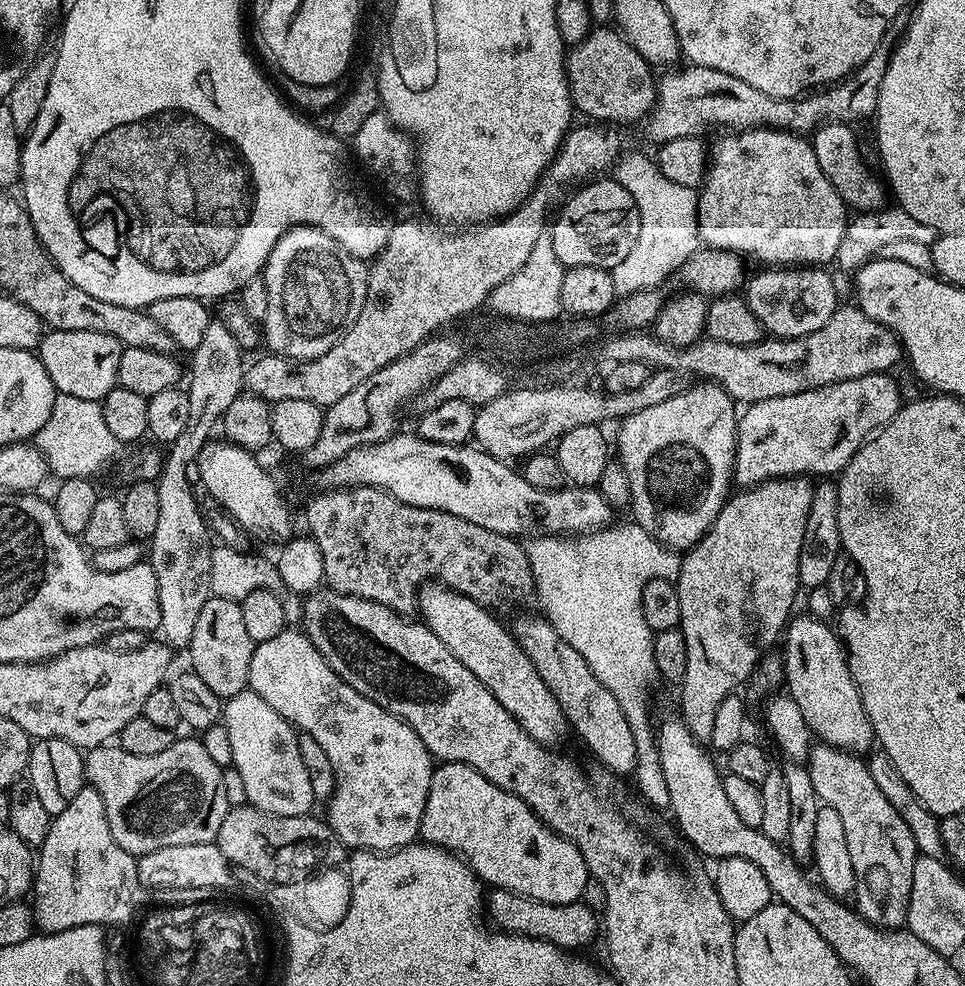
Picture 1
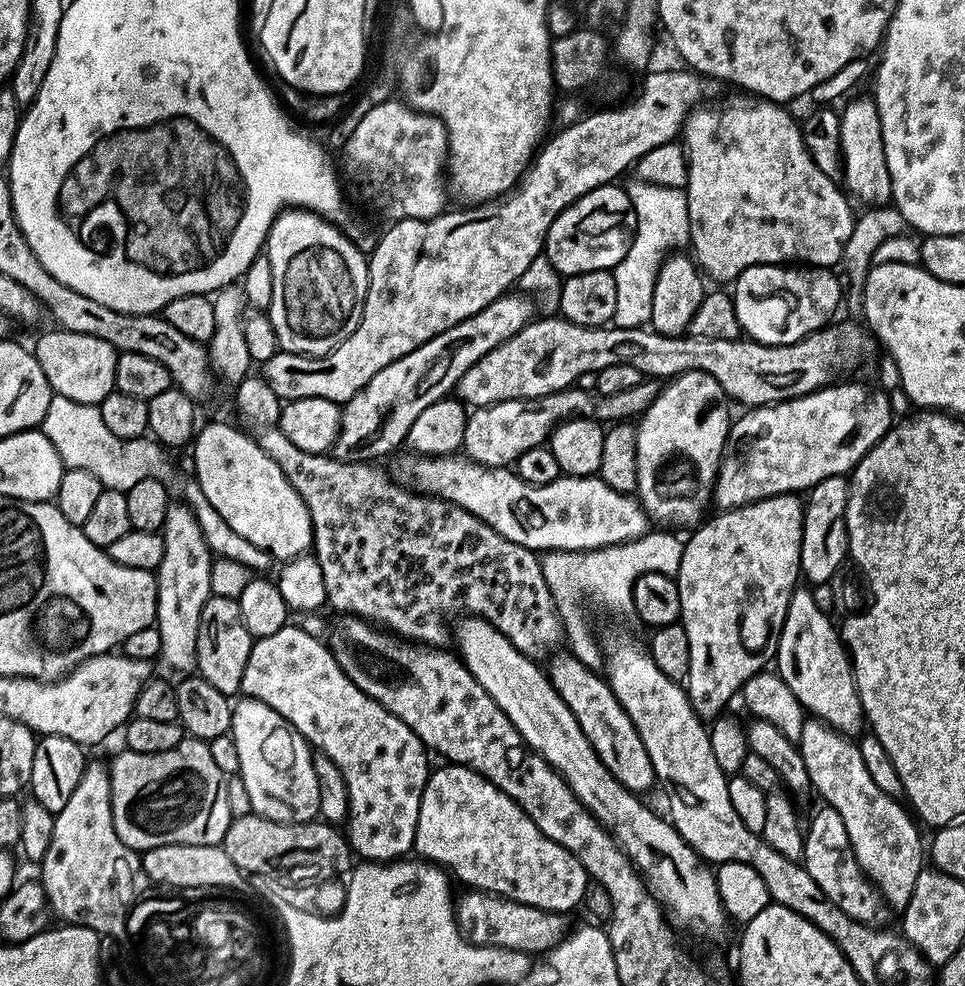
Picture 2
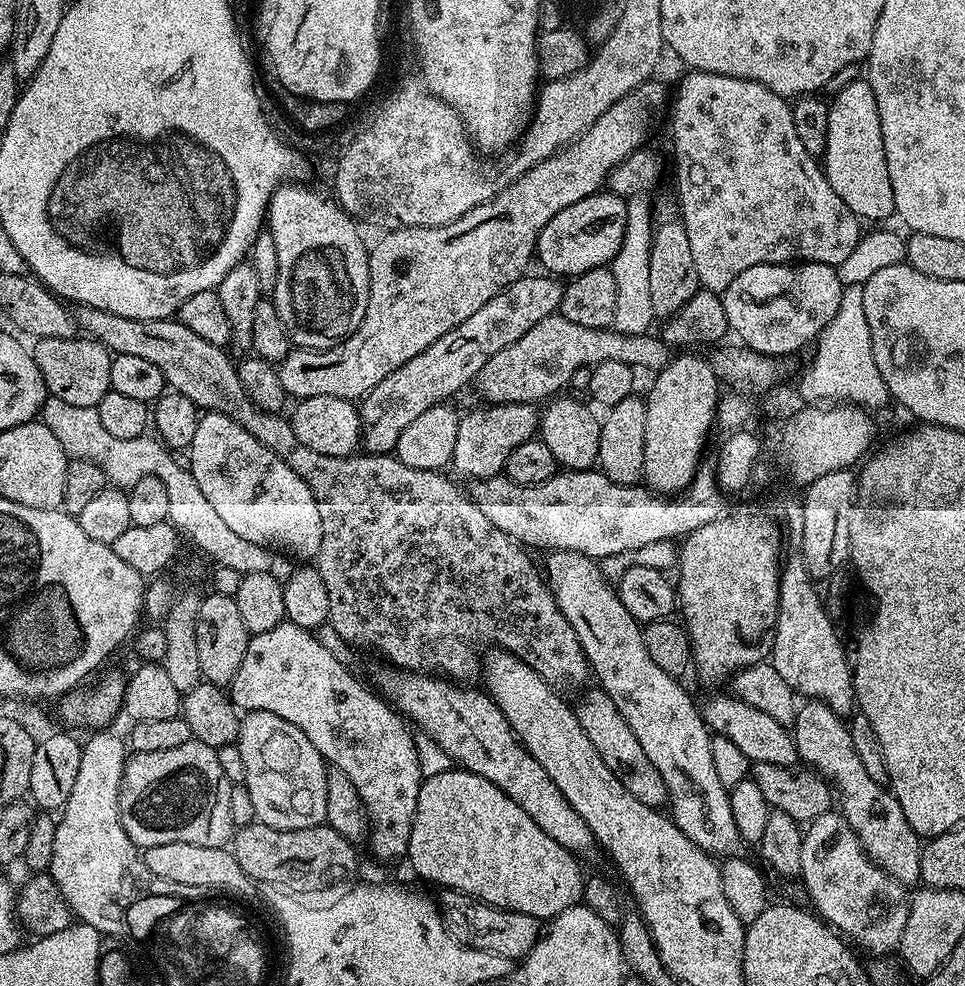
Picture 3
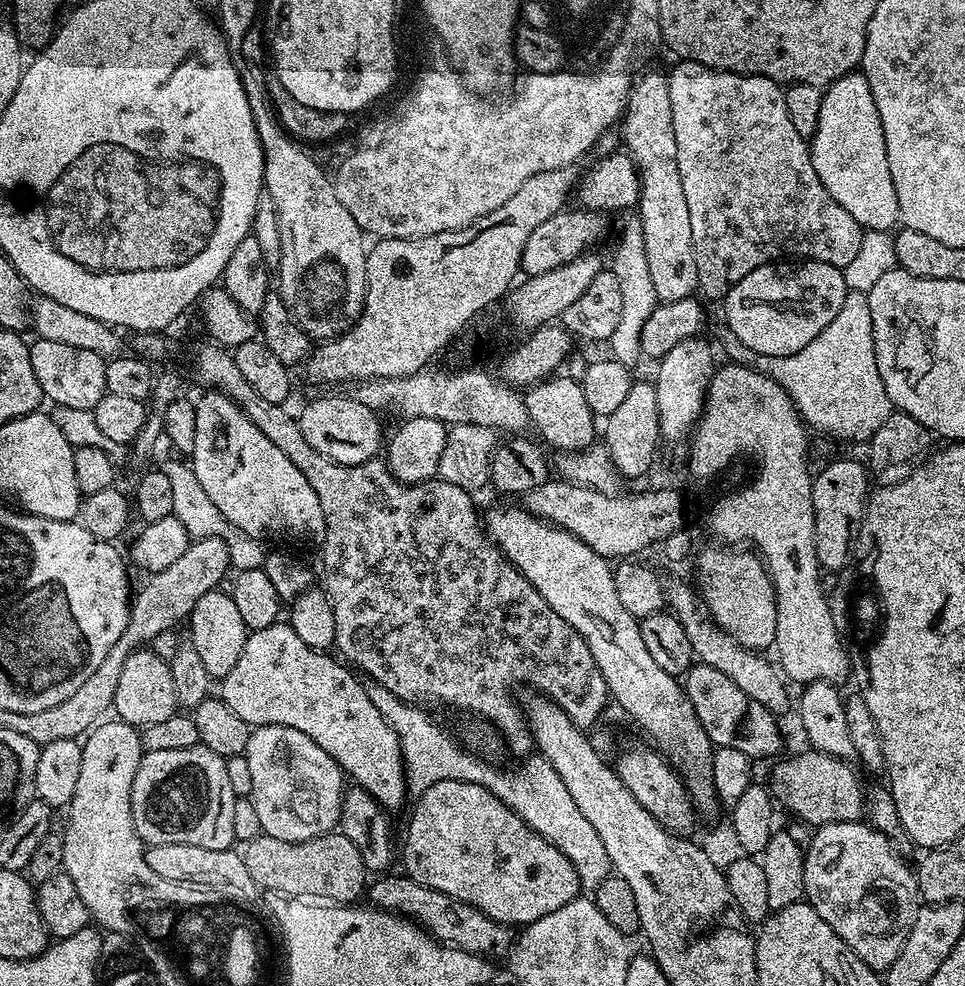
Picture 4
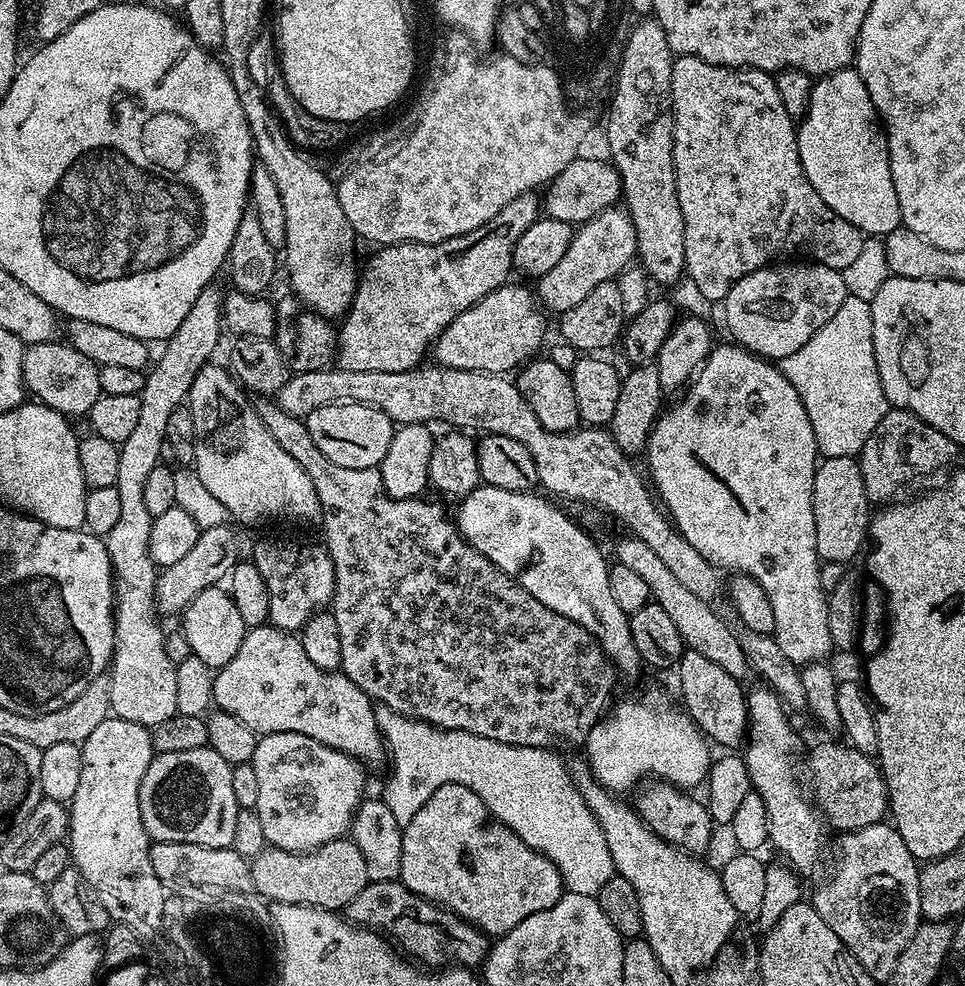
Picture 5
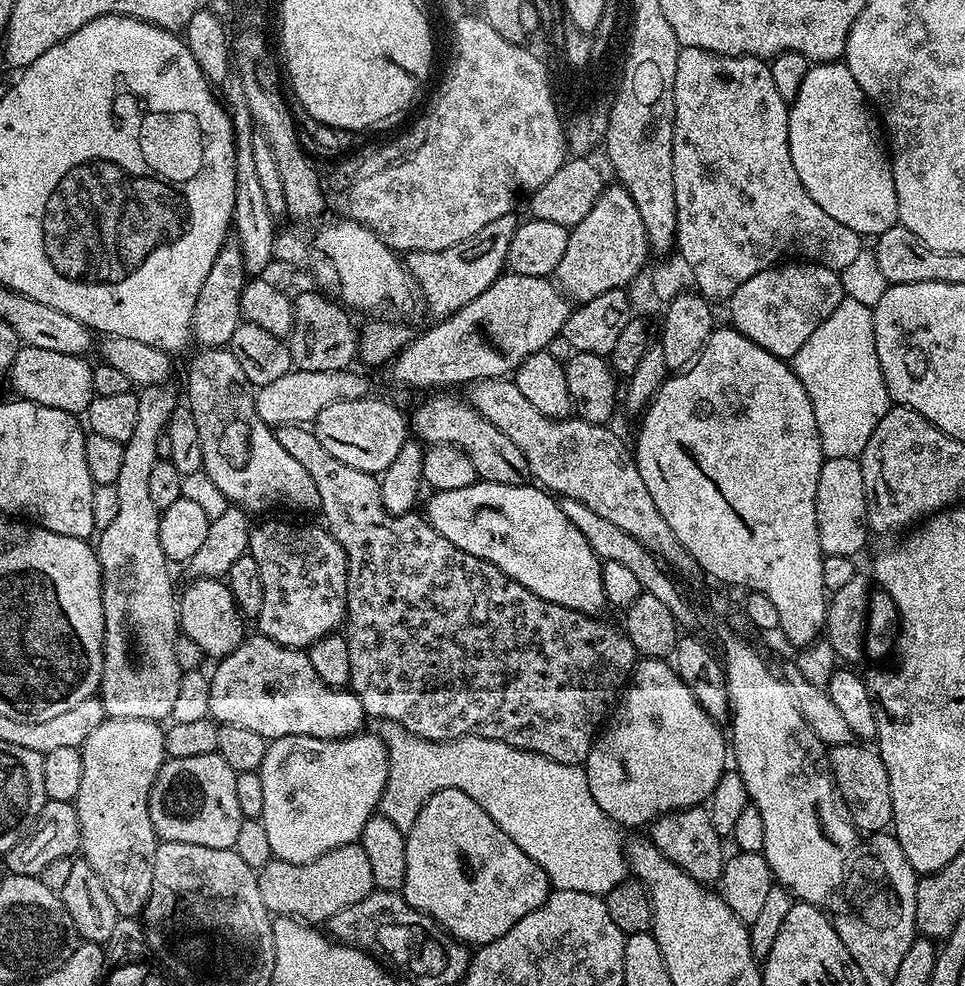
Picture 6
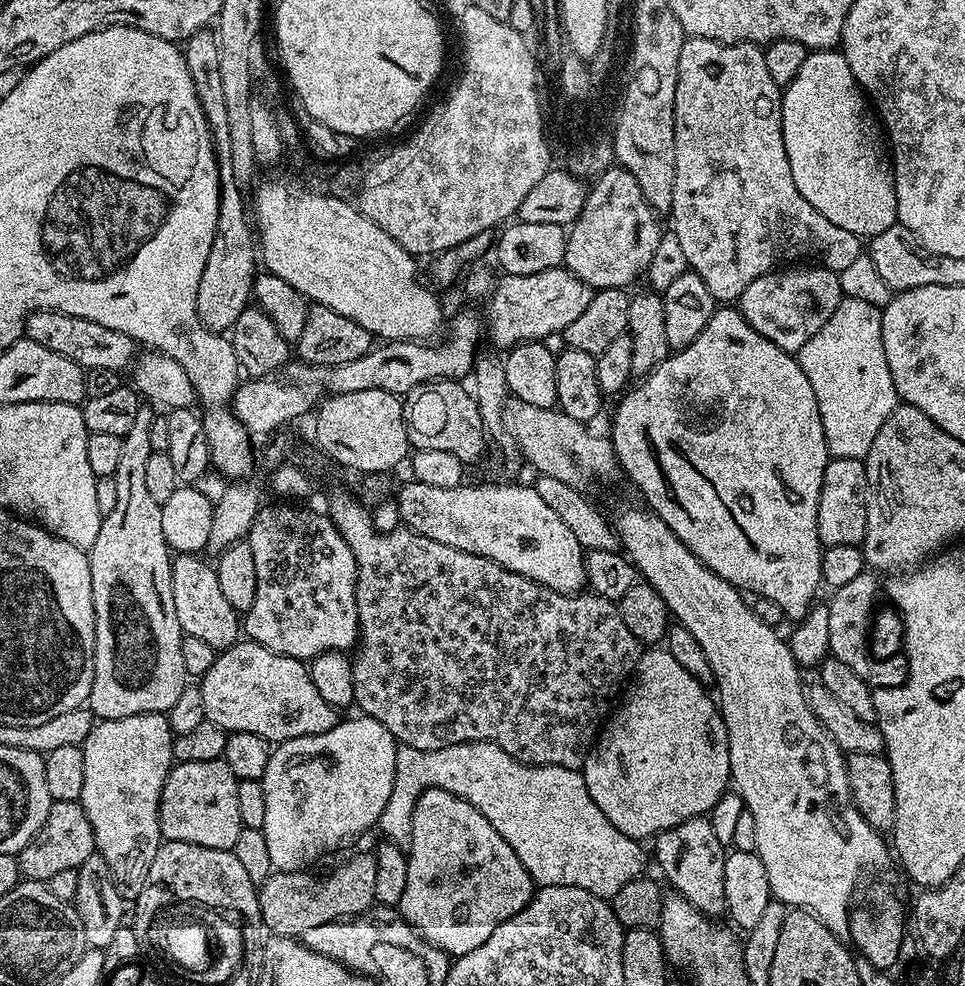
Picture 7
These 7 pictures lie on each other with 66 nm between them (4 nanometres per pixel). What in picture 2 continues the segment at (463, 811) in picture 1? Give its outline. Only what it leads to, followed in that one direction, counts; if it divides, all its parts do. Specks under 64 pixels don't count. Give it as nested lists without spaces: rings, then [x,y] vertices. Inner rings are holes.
[[[444,762],[441,765],[437,772],[435,769],[429,775],[426,786],[422,790],[422,806],[418,806],[418,826],[414,834],[415,855],[429,864],[443,868],[457,881],[460,879],[464,886],[477,892],[493,892],[495,896],[505,896],[507,900],[522,902],[526,906],[538,906],[542,910],[550,910],[551,912],[568,914],[571,913],[571,908],[579,909],[583,905],[586,886],[590,882],[589,874],[582,866],[582,862],[578,862],[578,858],[574,858],[574,854],[570,854],[570,850],[566,850],[562,846],[558,846],[558,842],[546,838],[546,834],[542,834],[542,830],[538,830],[538,826],[534,826],[532,819],[524,813],[522,806],[518,806],[518,802],[514,802],[514,798],[510,798],[505,792],[498,790],[498,786],[494,786],[489,780],[482,778],[482,774],[478,774],[461,764]]]

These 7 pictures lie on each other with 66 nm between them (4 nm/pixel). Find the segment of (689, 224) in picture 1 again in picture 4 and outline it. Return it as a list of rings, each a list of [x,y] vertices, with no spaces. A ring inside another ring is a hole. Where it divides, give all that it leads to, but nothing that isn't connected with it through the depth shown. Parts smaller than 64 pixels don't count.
[[[632,218],[624,224],[624,233],[620,236],[620,245],[616,248],[614,271],[618,278],[618,290],[622,293],[622,319],[618,321],[618,330],[611,341],[611,355],[618,362],[635,365],[640,356],[640,331],[646,318],[658,303],[654,294],[654,282],[650,282],[650,270],[646,266],[646,246],[642,242],[642,226],[639,219]]]

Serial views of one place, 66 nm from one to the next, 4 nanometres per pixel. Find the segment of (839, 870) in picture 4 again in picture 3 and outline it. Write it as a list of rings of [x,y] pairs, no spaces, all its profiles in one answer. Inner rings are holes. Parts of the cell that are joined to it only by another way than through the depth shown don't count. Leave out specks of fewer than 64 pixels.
[[[830,810],[807,821],[803,833],[799,879],[804,880],[804,888],[812,899],[811,907],[820,919],[857,949],[872,952],[868,954],[888,954],[891,948],[899,949],[906,930],[909,889],[864,851],[862,842],[839,811]]]

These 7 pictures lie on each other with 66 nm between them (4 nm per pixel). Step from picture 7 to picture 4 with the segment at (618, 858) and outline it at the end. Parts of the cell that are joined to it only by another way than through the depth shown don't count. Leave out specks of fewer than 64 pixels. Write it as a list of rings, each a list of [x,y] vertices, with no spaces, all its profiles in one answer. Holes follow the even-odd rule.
[[[363,681],[366,694],[370,694],[370,702],[378,709],[378,714],[390,722],[394,734],[398,734],[398,742],[404,759],[404,777],[408,783],[408,796],[419,798],[423,792],[430,790],[434,782],[450,782],[461,780],[462,782],[474,782],[490,794],[494,794],[518,818],[522,818],[542,838],[546,838],[574,866],[574,870],[580,879],[580,887],[584,890],[595,890],[599,884],[610,875],[610,865],[606,846],[602,846],[602,838],[598,838],[594,826],[586,822],[582,810],[574,806],[574,798],[566,791],[562,778],[544,756],[532,754],[523,761],[524,768],[495,768],[487,764],[480,756],[475,756],[468,748],[463,748],[450,733],[444,728],[439,728],[430,717],[427,716],[423,707],[408,704],[400,700],[386,686],[376,684],[374,681]]]

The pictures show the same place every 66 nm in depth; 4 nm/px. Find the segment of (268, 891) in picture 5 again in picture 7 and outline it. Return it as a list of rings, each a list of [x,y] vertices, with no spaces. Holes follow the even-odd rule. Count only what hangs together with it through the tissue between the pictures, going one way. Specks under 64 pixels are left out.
[[[371,851],[360,852],[357,856],[350,857],[345,864],[338,865],[329,876],[324,876],[321,880],[316,876],[311,876],[312,874],[308,870],[303,872],[273,871],[272,875],[267,876],[264,883],[259,885],[261,918],[269,933],[272,932],[276,936],[300,938],[313,926],[326,926],[326,922],[361,916],[366,909],[376,904],[374,882],[378,875],[378,866],[375,855]]]

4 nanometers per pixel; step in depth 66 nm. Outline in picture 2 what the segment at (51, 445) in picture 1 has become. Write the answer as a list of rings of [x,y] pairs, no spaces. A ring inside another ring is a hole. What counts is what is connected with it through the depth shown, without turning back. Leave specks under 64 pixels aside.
[[[54,394],[40,430],[54,443],[59,457],[67,468],[87,470],[94,474],[104,488],[128,492],[144,478],[154,477],[168,489],[176,490],[182,482],[178,468],[166,456],[167,451],[150,436],[122,439],[107,429],[99,405],[75,402],[74,399]]]

